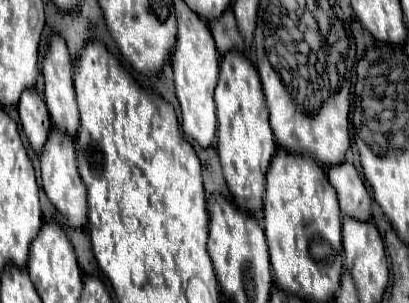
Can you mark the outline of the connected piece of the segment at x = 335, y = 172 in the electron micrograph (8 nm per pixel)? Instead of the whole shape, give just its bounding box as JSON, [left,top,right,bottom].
[327,162,371,220]

